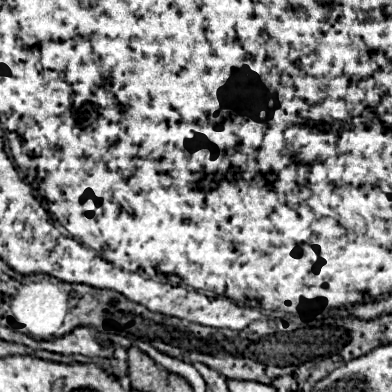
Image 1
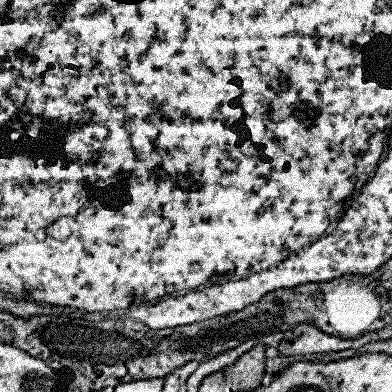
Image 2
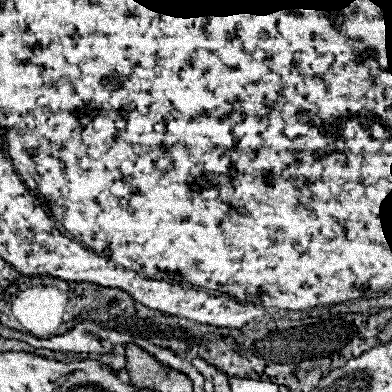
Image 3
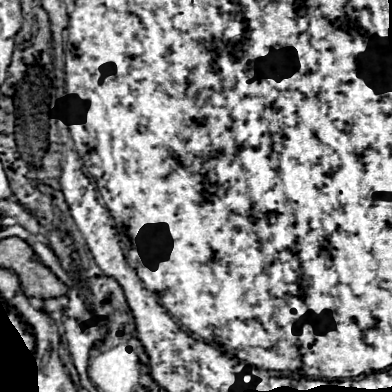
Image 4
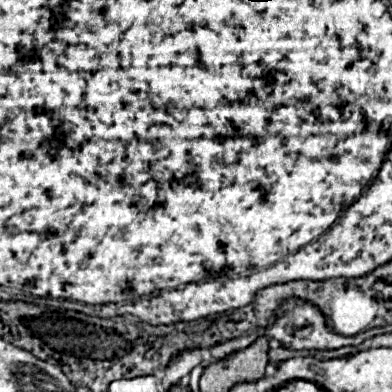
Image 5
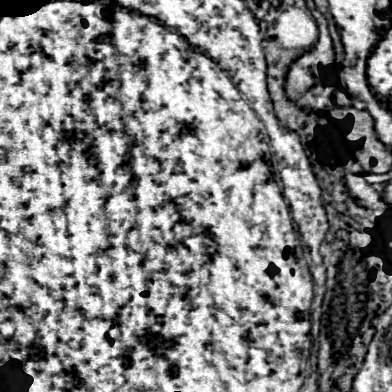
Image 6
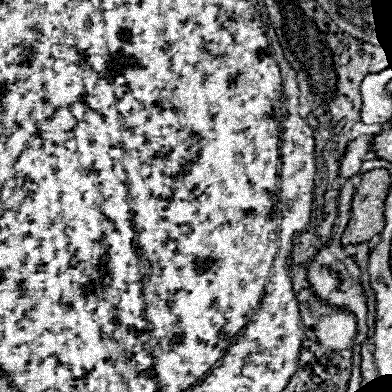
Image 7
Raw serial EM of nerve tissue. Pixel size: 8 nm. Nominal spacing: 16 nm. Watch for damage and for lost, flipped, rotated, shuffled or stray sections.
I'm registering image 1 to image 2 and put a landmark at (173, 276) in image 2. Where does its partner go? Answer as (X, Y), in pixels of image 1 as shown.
(218, 276)

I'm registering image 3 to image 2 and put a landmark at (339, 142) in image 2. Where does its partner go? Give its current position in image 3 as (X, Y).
(52, 142)

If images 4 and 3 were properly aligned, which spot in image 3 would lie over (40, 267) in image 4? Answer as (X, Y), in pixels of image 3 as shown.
(157, 363)

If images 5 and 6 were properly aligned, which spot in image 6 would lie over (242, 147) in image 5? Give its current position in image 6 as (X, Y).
(142, 155)

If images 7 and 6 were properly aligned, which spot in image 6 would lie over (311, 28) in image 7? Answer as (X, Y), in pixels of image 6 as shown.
(354, 326)

